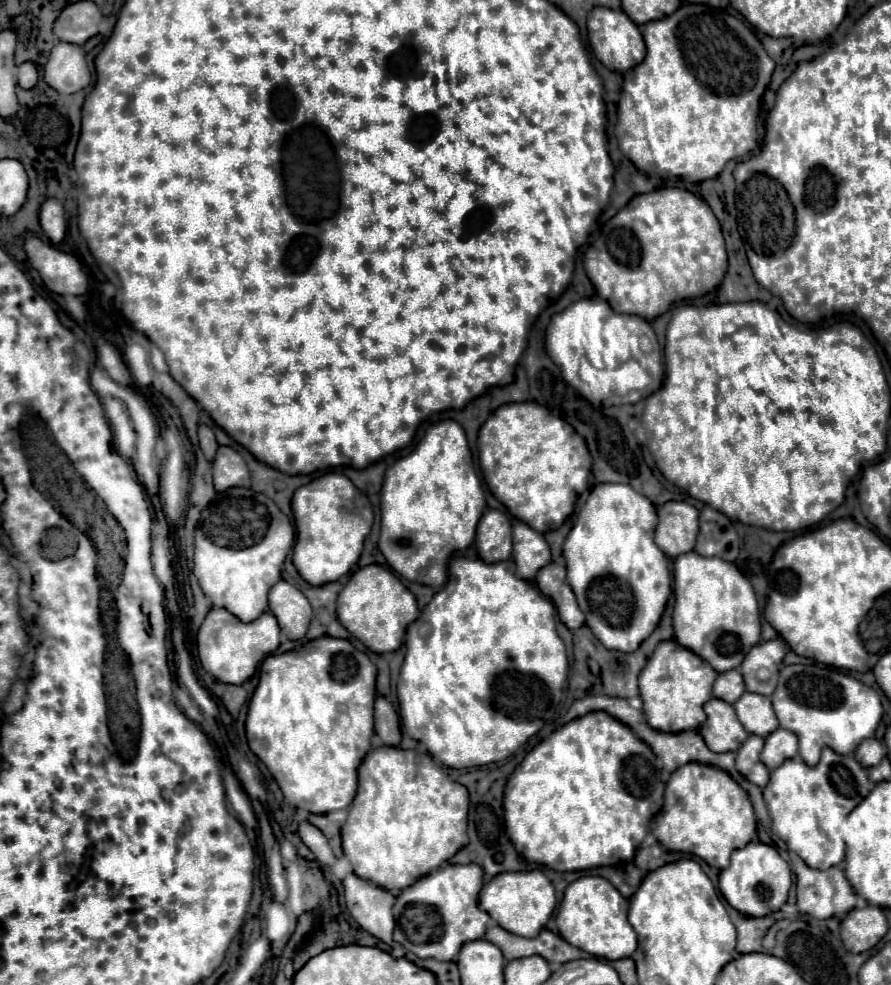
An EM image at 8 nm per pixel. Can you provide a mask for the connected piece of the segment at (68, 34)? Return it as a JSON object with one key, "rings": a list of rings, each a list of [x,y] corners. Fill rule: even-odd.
{"rings":[[[77,1],[61,11],[53,31],[61,41],[83,45],[87,39],[97,35],[99,21],[101,21],[101,9],[97,7],[97,3]],[[95,17],[97,17],[97,27],[95,27]]]}

